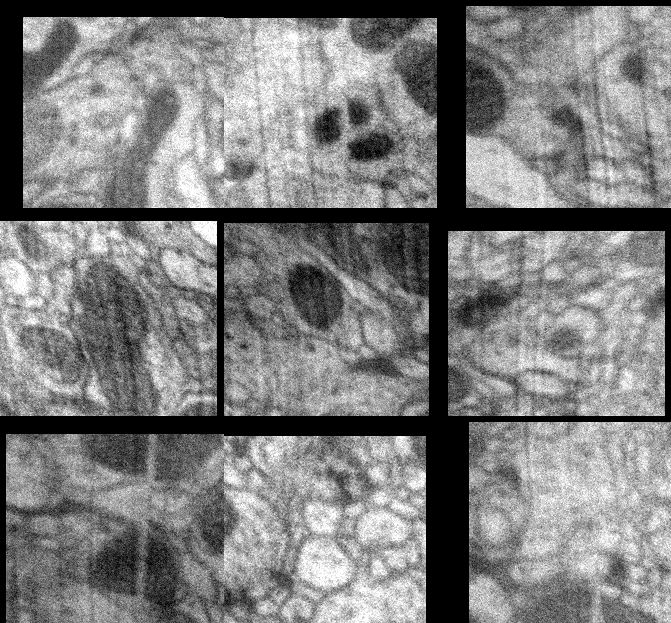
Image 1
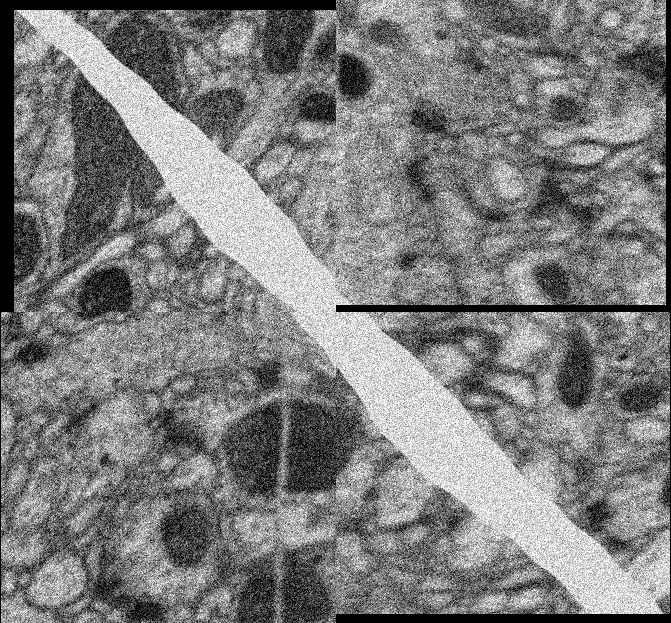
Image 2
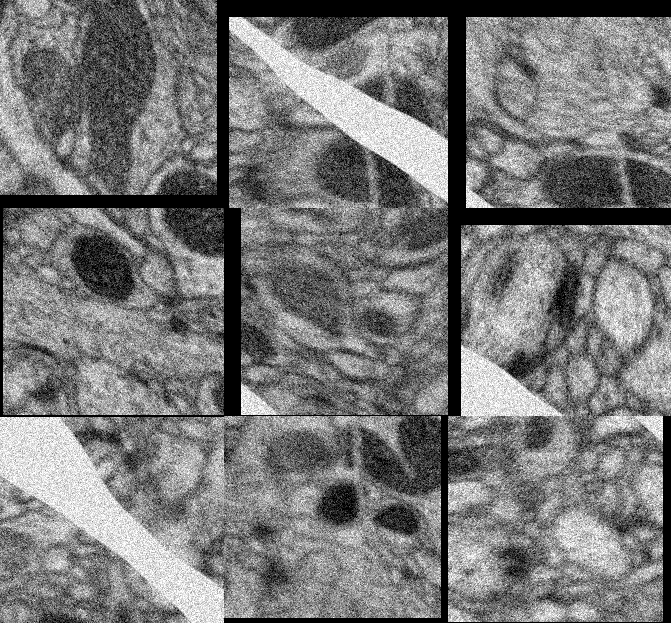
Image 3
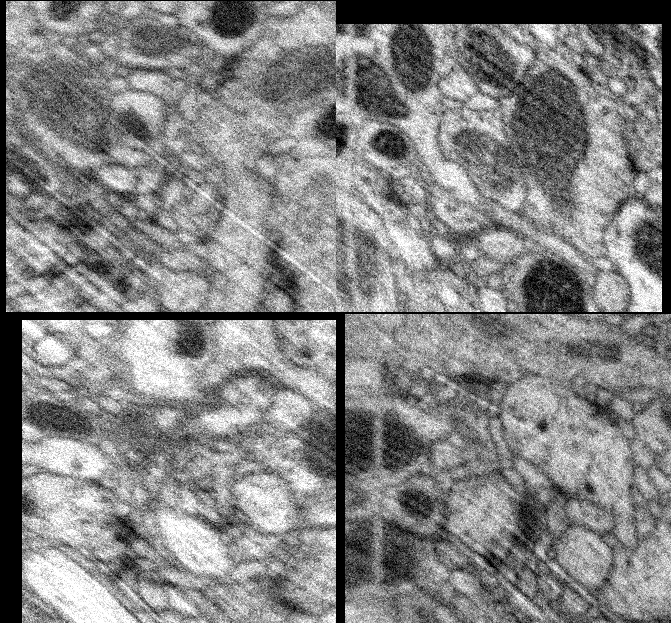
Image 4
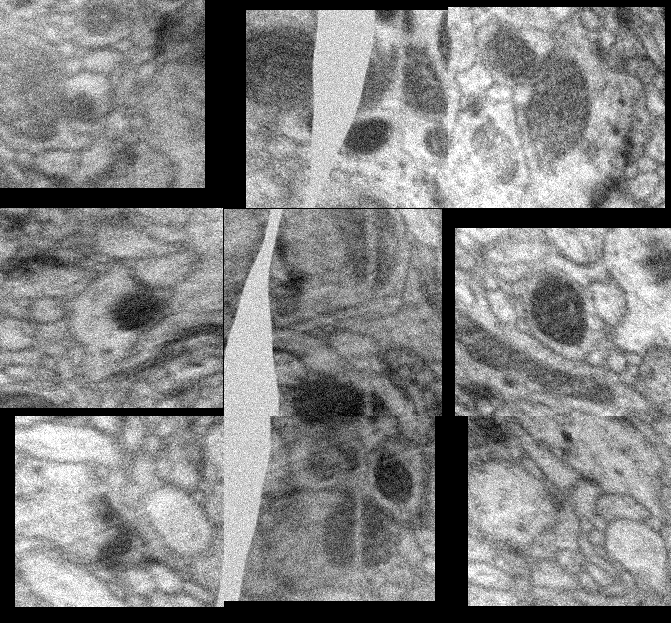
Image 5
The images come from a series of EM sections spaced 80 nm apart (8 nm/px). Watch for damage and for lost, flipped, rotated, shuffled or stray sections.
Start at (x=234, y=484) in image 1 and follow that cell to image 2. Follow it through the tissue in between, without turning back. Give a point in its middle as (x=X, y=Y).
(x=198, y=471)

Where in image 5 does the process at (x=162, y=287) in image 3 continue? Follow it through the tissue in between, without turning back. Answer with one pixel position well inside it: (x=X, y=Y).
(x=611, y=300)

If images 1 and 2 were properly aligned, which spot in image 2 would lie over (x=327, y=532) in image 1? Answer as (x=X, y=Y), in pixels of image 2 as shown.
(x=60, y=544)

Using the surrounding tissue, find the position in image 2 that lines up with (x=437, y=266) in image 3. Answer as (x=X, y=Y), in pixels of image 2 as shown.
(x=525, y=59)

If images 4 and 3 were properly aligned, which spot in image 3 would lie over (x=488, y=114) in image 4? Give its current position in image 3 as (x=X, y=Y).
(x=62, y=35)

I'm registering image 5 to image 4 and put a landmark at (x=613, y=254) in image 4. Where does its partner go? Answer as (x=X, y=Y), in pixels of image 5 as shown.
(x=612, y=268)

